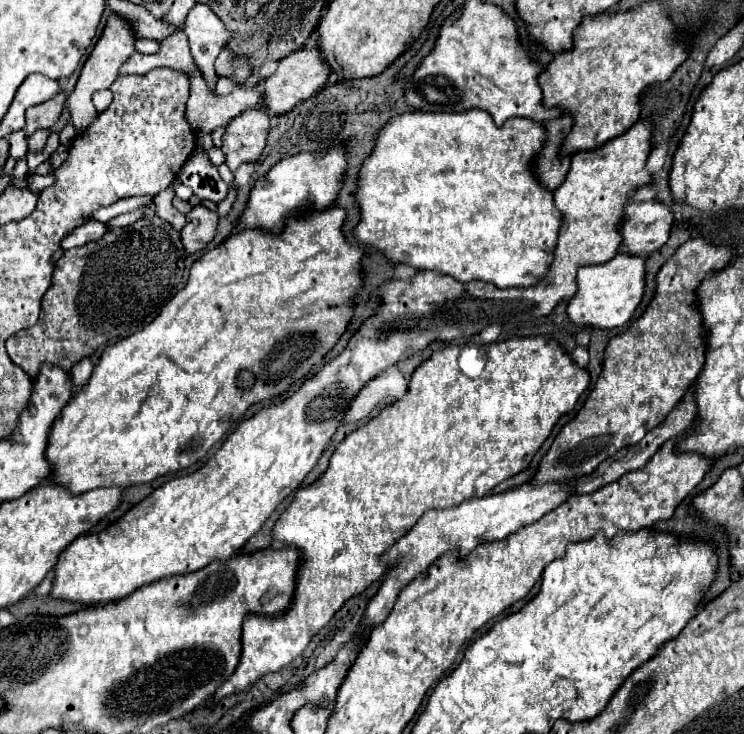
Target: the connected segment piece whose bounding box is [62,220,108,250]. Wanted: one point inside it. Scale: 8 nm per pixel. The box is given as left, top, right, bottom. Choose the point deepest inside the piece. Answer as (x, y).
(92, 230)

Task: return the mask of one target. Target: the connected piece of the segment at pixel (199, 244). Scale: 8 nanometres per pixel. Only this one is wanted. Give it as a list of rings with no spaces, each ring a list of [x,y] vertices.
[[[192,206],[192,210],[186,214],[186,224],[182,228],[182,244],[188,254],[202,250],[216,232],[218,224],[218,212],[212,212],[204,206]]]

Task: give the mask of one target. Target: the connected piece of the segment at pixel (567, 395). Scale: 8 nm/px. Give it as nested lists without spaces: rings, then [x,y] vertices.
[[[532,336],[526,338],[512,337],[504,340],[503,342],[497,341],[486,348],[486,366],[484,366],[484,372],[478,376],[478,378],[466,378],[458,366],[458,354],[460,354],[460,348],[458,346],[448,346],[444,350],[438,350],[434,352],[426,362],[420,364],[420,368],[414,370],[412,378],[410,378],[410,386],[408,386],[408,392],[404,394],[404,398],[400,398],[398,402],[386,406],[380,410],[378,416],[370,418],[368,424],[356,428],[354,432],[350,432],[340,444],[338,448],[334,450],[332,458],[330,458],[330,464],[328,464],[328,470],[310,486],[306,488],[300,488],[294,496],[294,500],[290,502],[290,506],[282,512],[282,516],[278,518],[278,522],[274,524],[272,528],[272,546],[278,544],[278,548],[292,548],[300,554],[300,566],[296,570],[296,588],[294,588],[294,598],[292,598],[292,604],[290,608],[280,614],[280,616],[262,616],[262,614],[250,614],[246,620],[244,620],[244,628],[242,628],[242,654],[240,654],[240,662],[236,666],[236,672],[214,692],[214,696],[208,700],[208,706],[214,708],[218,702],[222,702],[226,696],[232,696],[232,694],[240,694],[242,690],[246,690],[250,684],[254,684],[256,680],[264,678],[266,674],[272,674],[272,672],[278,672],[280,668],[288,666],[294,658],[298,658],[302,654],[302,650],[308,646],[310,638],[320,630],[324,628],[330,618],[340,610],[340,606],[354,594],[360,594],[366,586],[370,586],[374,580],[380,578],[380,554],[386,552],[398,538],[406,536],[406,532],[416,524],[416,520],[422,518],[422,514],[430,508],[436,508],[436,510],[444,510],[444,508],[454,508],[456,504],[462,504],[466,500],[472,500],[472,498],[482,498],[486,496],[496,484],[500,484],[502,480],[518,474],[520,470],[524,470],[532,456],[538,452],[538,448],[542,446],[542,442],[550,436],[554,424],[558,422],[558,418],[570,410],[574,410],[576,406],[576,400],[580,398],[580,394],[586,390],[588,386],[588,372],[586,368],[580,368],[576,366],[570,356],[558,346],[556,340],[552,338],[546,338],[546,336]]]

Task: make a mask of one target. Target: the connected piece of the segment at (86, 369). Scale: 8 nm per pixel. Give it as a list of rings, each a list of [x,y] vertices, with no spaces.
[[[84,358],[72,366],[70,376],[72,376],[72,392],[74,394],[88,382],[90,374],[92,374],[92,360],[90,358]]]

